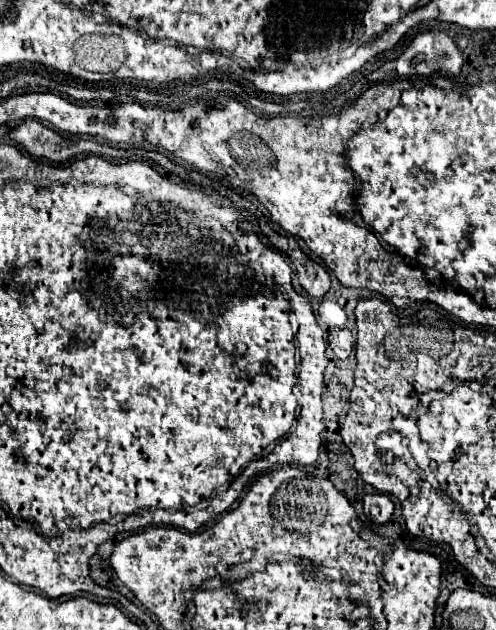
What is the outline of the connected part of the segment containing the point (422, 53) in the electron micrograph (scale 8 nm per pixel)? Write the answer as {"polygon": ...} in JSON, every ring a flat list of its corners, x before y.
{"polygon":[[444,31,420,33,396,61,398,75,432,75,436,71,458,75,460,67,462,53]]}

